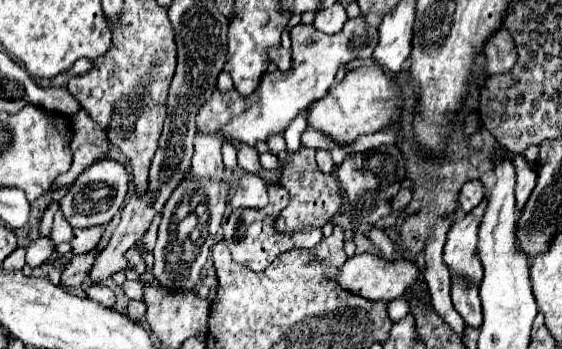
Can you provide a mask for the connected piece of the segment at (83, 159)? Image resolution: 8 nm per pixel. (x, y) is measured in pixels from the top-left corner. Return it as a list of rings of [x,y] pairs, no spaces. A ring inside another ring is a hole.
[[[79,110],[71,118],[71,122],[73,122],[73,140],[71,140],[73,164],[67,174],[61,174],[55,180],[51,190],[57,190],[65,184],[71,184],[85,168],[89,168],[95,160],[103,158],[109,148],[109,140],[105,136],[105,132],[101,132],[99,126],[93,120],[89,120],[89,116],[83,110]]]

